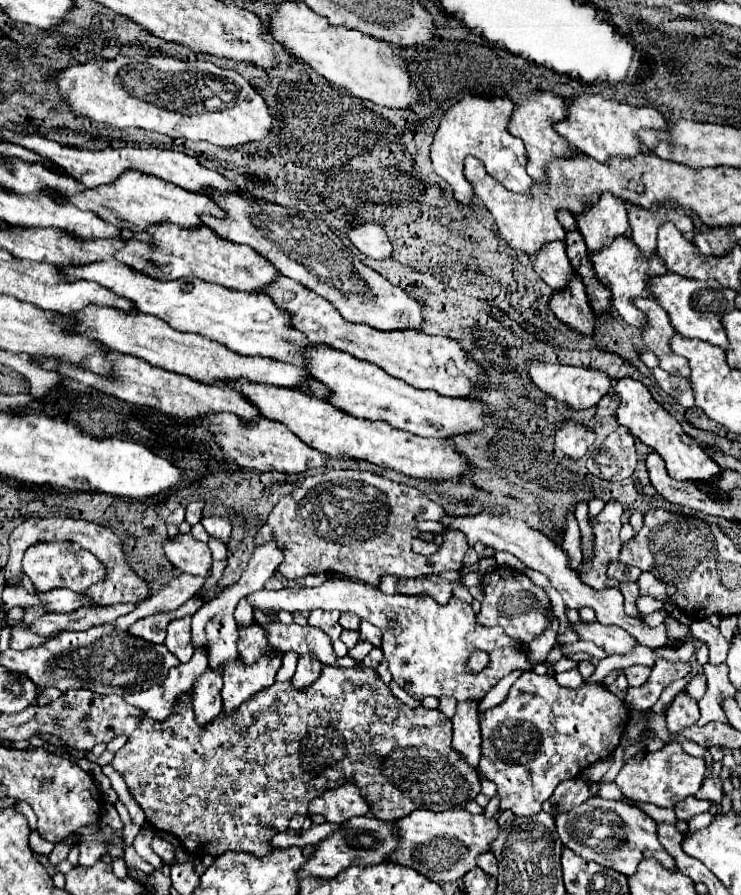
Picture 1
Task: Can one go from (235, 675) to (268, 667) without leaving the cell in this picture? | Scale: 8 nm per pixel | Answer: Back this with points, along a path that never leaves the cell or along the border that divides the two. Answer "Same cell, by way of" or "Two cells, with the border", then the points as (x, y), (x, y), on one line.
Same cell, by way of (252, 674)

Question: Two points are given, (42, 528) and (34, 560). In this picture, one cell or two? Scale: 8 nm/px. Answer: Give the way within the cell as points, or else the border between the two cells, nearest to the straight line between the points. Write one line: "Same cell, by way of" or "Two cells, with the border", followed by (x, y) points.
Two cells, with the border (37, 593), (34, 583), (22, 568), (25, 551), (31, 545), (40, 542), (75, 542), (92, 554)

